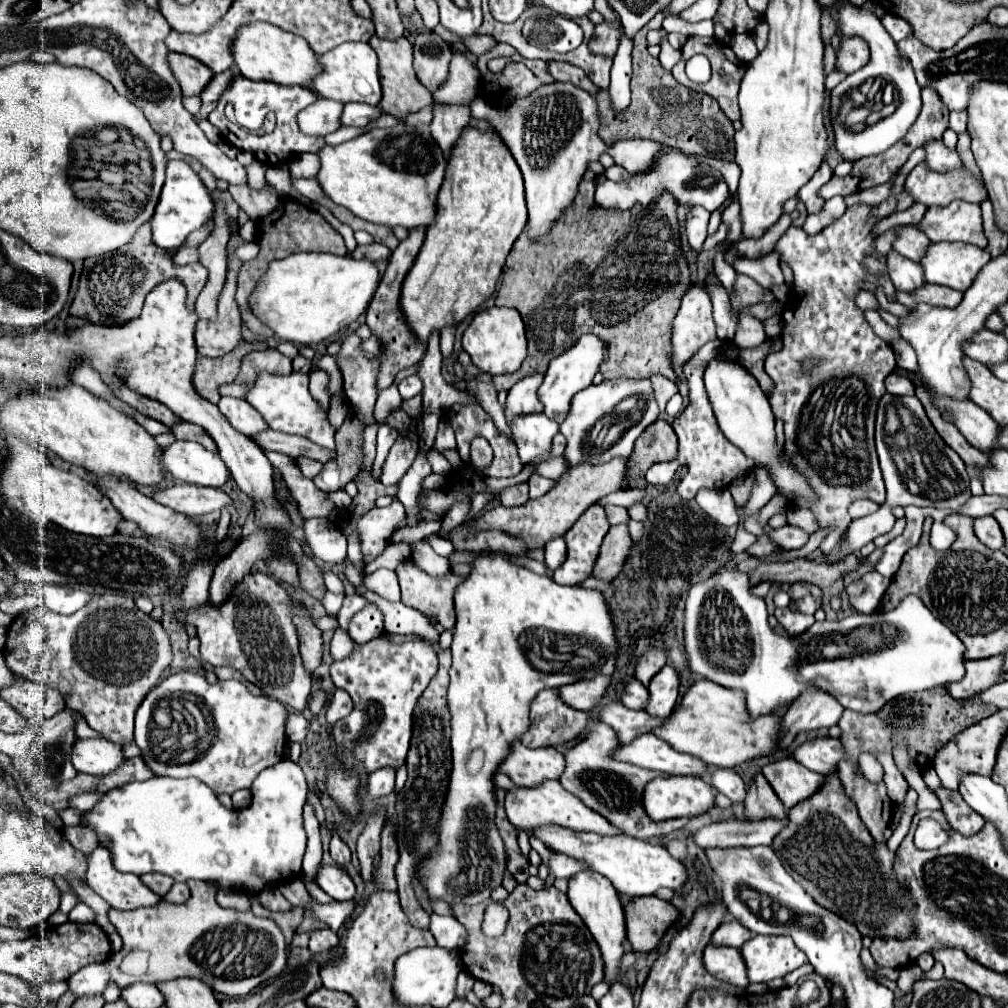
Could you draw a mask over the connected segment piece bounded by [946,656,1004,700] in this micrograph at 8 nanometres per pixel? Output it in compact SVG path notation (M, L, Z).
M994 656L994 658L984 658L982 662L974 662L974 660L964 660L964 668L966 674L962 680L946 684L946 688L950 690L952 698L970 698L990 686L994 686L998 682L998 676L1002 674L1002 656Z

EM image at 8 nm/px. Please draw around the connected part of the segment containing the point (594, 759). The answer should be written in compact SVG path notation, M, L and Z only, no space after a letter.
M594 722L590 726L590 732L584 736L582 742L578 742L572 748L566 748L562 754L566 758L566 770L562 772L560 784L570 794L578 796L588 808L602 814L612 826L620 828L624 834L640 840L648 840L652 836L662 836L672 830L684 828L688 824L688 818L676 818L676 820L664 820L664 822L652 822L642 812L642 790L648 780L656 777L667 778L664 772L652 772L638 768L634 764L616 762L610 758L610 750L618 746L618 738L614 730L602 722Z

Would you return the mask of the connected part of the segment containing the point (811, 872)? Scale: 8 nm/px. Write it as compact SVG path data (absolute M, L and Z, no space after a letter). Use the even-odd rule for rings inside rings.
M838 772L824 776L824 784L820 786L820 790L816 790L810 798L798 802L798 806L788 810L788 826L774 838L772 848L782 860L786 872L790 872L790 876L804 886L804 890L814 898L814 902L818 902L826 910L832 910L844 920L850 920L852 924L866 922L866 936L908 938L912 934L914 928L910 918L914 912L914 904L910 900L910 894L902 890L892 878L894 854L886 846L878 848L866 826L862 826L858 810L854 810L852 798L848 798L848 794L844 792Z

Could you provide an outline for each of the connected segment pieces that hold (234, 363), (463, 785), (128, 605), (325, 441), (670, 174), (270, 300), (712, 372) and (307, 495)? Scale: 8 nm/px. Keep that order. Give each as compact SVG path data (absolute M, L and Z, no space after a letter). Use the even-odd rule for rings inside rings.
M240 342L230 354L224 354L222 358L206 358L198 356L196 358L196 370L194 370L194 388L203 398L217 404L221 398L218 390L220 384L232 382L238 374L240 360L252 350L266 350L268 344L250 344L250 342Z
M482 550L476 552L478 556L470 562L472 570L468 574L468 578L456 588L454 594L454 608L456 608L456 626L454 626L454 640L452 640L452 668L449 670L450 682L448 686L448 708L452 714L452 776L450 776L450 786L448 786L448 796L446 796L446 804L442 810L442 824L440 824L440 838L438 838L438 846L436 852L430 852L430 856L422 862L420 866L420 880L424 884L424 888L428 890L428 894L432 898L444 900L448 904L480 904L486 902L490 898L490 892L502 884L502 876L506 872L506 852L504 852L504 844L502 838L496 830L494 820L494 812L496 812L496 800L494 800L494 784L492 784L492 774L498 770L500 762L506 758L508 748L514 740L520 738L520 734L524 734L530 726L528 720L528 704L530 700L544 688L556 688L556 686L564 686L564 684L572 684L584 678L594 678L596 674L612 674L614 670L614 662L616 662L616 640L614 640L614 626L612 626L612 618L608 612L608 606L602 598L600 590L586 590L580 586L562 586L552 582L552 578L546 576L538 576L528 568L518 566L512 556L506 550Z
M94 594L82 610L70 616L38 612L38 608L34 608L26 616L16 618L8 630L4 658L14 674L60 690L66 698L66 706L78 710L92 730L96 730L102 738L124 746L134 742L134 714L144 696L158 684L162 672L170 666L172 648L162 624L150 614L138 610L130 596Z
M260 372L256 376L254 386L246 394L246 402L262 414L268 428L286 432L286 434L304 436L304 438L312 440L314 444L326 448L328 452L336 454L334 428L328 424L326 414L320 410L318 402L308 392L308 374L292 372L290 376L278 376L278 374L270 374L270 372Z
M662 150L660 154L656 154L652 170L632 174L628 182L612 182L612 180L598 182L596 204L602 208L614 208L624 212L624 210L632 210L636 204L650 206L666 192L672 194L680 206L704 206L708 212L720 208L730 194L722 174L718 174L718 170L712 170L706 162L700 162L698 158L688 156L680 150Z
M298 252L284 260L274 260L264 274L264 278L258 282L258 288L254 290L250 304L254 314L268 324L282 340L294 342L294 344L306 344L322 342L336 334L340 328L350 326L352 322L362 316L380 284L380 272L374 262L368 258L356 260L352 256L336 256L336 254L324 254L324 252Z
M714 358L706 366L704 384L706 384L706 394L712 404L714 416L718 420L718 426L724 432L724 436L732 444L736 444L744 454L754 458L758 466L768 468L774 484L780 490L792 492L792 494L798 494L804 498L814 498L814 492L810 490L806 480L794 468L786 466L786 462L782 460L782 448L776 448L774 414L770 410L766 394L762 392L758 382L754 382L754 376L746 374L746 370L742 370L742 366L734 366L734 362L726 362L726 358Z
M266 452L266 456L270 464L282 472L292 498L298 502L298 512L304 518L326 518L328 512L334 510L334 506L328 504L326 494L318 490L312 480L302 476L300 468L290 462L292 460L290 456L284 456L278 452Z

